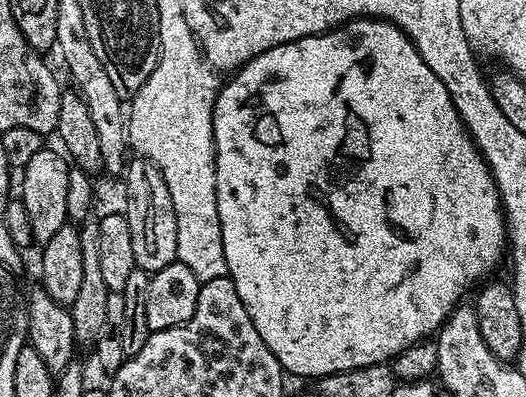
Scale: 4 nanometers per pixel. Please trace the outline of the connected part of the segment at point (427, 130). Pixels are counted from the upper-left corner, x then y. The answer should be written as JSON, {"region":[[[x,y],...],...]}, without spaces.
{"region":[[[357,17],[355,21],[348,21],[337,29],[330,29],[327,33],[317,33],[299,41],[277,45],[253,57],[223,84],[218,93],[214,104],[214,162],[216,163],[216,207],[220,211],[220,235],[224,239],[226,272],[231,283],[236,287],[236,295],[240,295],[240,303],[244,303],[244,311],[248,311],[248,319],[252,319],[252,327],[260,331],[260,339],[268,343],[268,351],[276,355],[276,359],[287,374],[295,373],[298,377],[317,379],[324,375],[332,375],[336,371],[352,371],[356,367],[393,362],[394,358],[400,356],[408,347],[412,347],[418,341],[433,338],[450,317],[450,312],[457,309],[465,298],[462,296],[465,295],[466,289],[473,290],[479,282],[489,278],[491,276],[489,273],[501,263],[502,257],[504,261],[504,254],[508,249],[506,215],[502,211],[502,200],[498,194],[494,176],[482,157],[482,152],[471,139],[470,132],[464,127],[452,103],[452,95],[448,95],[446,84],[438,78],[436,71],[432,71],[432,67],[428,67],[428,63],[424,63],[424,59],[420,59],[418,48],[408,39],[406,32],[390,21],[379,21],[373,17]]]}

